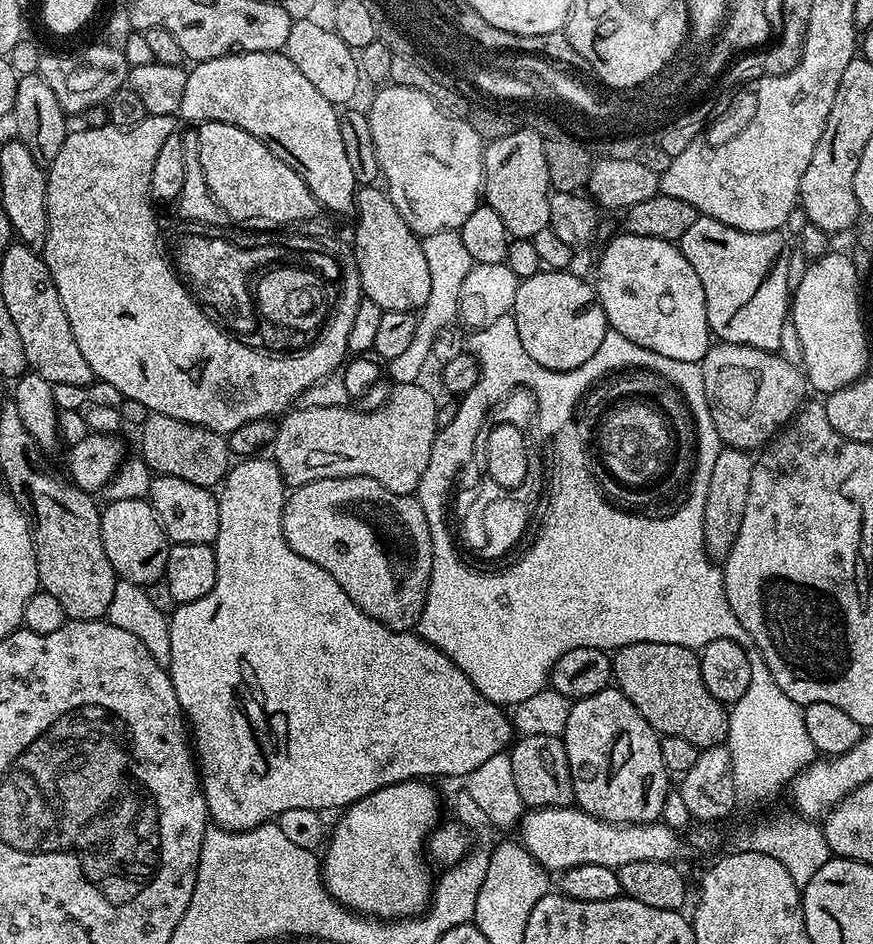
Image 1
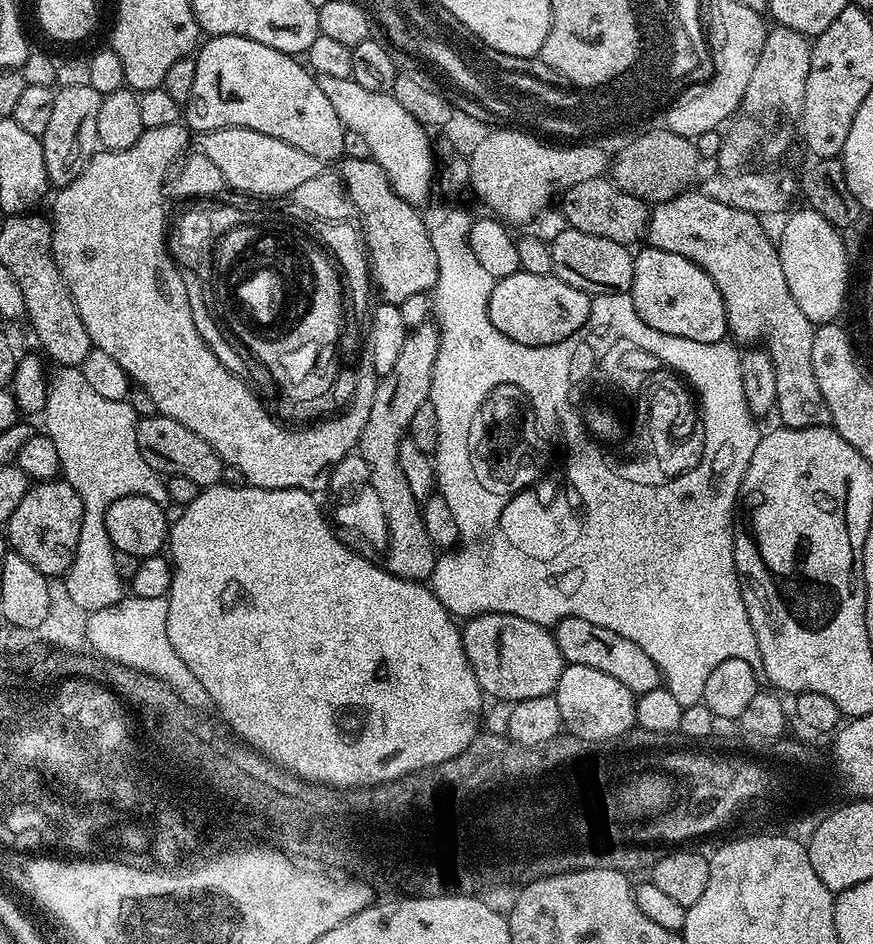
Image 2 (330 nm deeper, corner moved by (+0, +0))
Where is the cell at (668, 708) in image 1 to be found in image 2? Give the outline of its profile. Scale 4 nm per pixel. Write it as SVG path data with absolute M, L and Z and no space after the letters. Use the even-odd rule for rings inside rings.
M567 616L554 625L554 635L565 665L577 664L602 670L602 674L610 674L610 678L622 682L622 686L633 694L661 687L662 677L658 666L654 666L654 662L647 657L646 650L630 642L630 638L614 634L614 630L606 630L606 626L594 626L594 622L586 622L586 618Z

